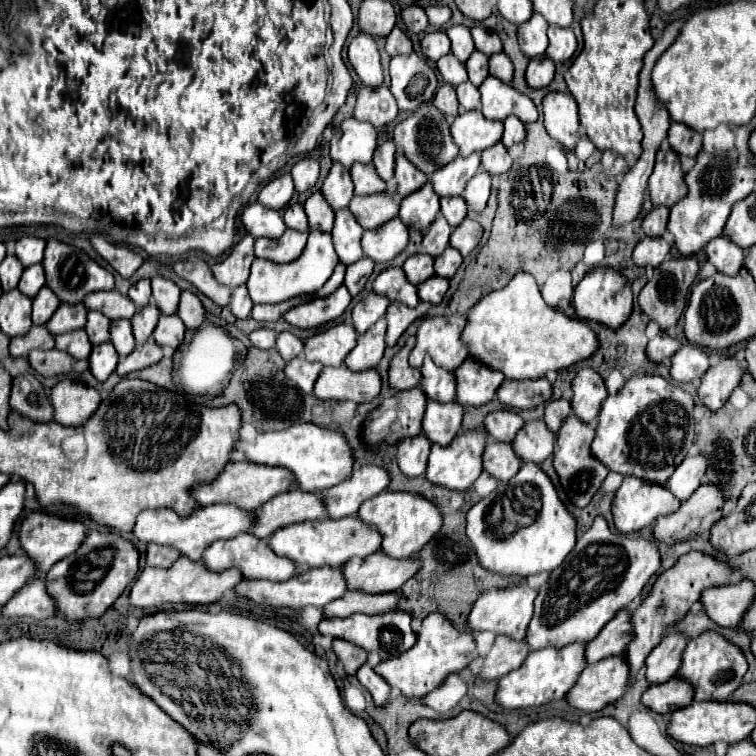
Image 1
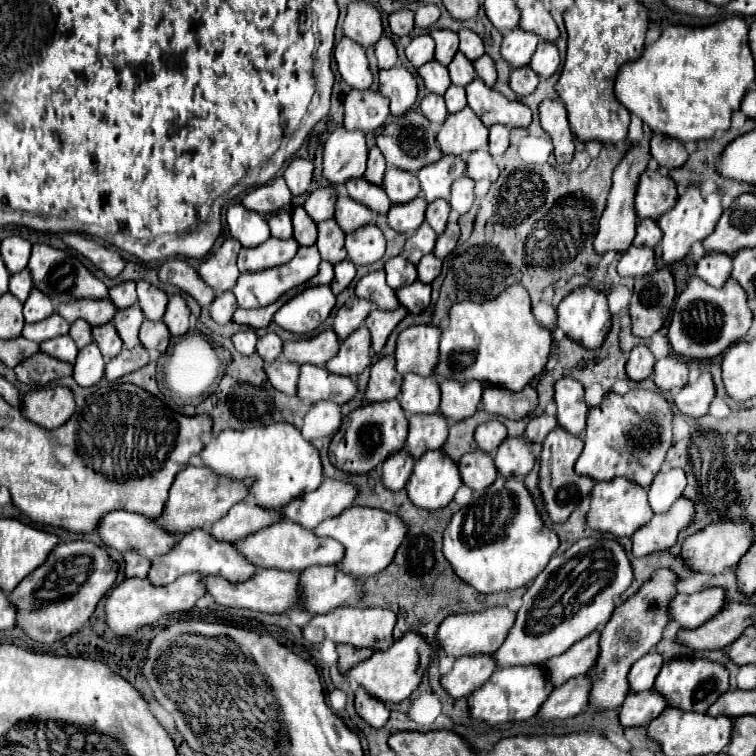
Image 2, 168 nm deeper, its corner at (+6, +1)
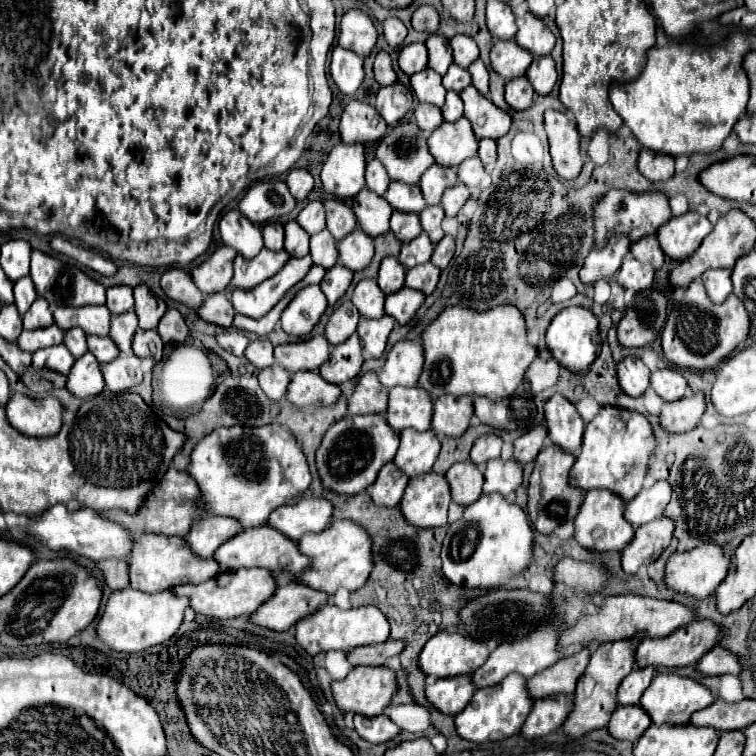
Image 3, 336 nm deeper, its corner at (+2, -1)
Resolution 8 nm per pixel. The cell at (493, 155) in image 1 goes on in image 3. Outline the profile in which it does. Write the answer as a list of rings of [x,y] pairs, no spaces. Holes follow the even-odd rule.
[[[472,157],[472,159],[466,159],[464,163],[460,163],[458,175],[460,175],[460,181],[464,185],[468,185],[468,187],[482,187],[482,189],[486,189],[492,183],[490,175],[486,173],[486,169],[480,163],[478,157]]]

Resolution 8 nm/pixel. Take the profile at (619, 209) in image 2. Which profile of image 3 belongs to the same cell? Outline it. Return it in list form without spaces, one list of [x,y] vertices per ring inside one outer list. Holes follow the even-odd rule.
[[[612,235],[604,247],[594,247],[584,261],[580,279],[584,283],[594,283],[598,279],[610,279],[622,265],[622,259],[630,251],[628,235]]]

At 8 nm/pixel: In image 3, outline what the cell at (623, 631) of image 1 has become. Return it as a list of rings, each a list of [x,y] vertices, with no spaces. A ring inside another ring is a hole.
[[[584,647],[580,653],[560,659],[560,663],[536,673],[532,679],[528,679],[528,691],[534,699],[540,697],[552,697],[558,693],[570,695],[576,689],[576,681],[584,673],[586,665],[590,661],[590,651]]]

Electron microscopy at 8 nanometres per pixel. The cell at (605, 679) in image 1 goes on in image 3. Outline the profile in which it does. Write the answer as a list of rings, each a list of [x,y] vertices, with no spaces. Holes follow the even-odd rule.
[[[556,695],[556,697],[544,697],[534,701],[534,709],[530,711],[524,727],[520,733],[528,739],[542,737],[558,729],[568,713],[574,709],[574,697],[572,695]]]

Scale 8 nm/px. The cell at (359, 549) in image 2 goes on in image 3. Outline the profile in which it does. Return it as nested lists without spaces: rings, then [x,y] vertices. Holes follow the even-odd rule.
[[[350,519],[334,521],[320,533],[304,535],[298,541],[298,547],[304,555],[308,555],[312,559],[312,565],[308,567],[308,571],[300,573],[298,577],[296,575],[290,575],[290,577],[294,577],[296,581],[300,581],[308,587],[314,587],[318,591],[326,591],[330,595],[334,595],[338,591],[338,587],[346,587],[348,591],[360,589],[368,581],[368,577],[374,569],[372,537],[364,527],[360,527],[358,523],[352,523]]]

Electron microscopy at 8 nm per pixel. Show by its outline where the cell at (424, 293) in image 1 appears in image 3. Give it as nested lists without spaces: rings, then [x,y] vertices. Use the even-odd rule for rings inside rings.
[[[402,287],[400,291],[386,297],[386,315],[394,317],[400,325],[406,325],[414,313],[422,307],[426,295],[420,291],[414,291],[410,287]]]

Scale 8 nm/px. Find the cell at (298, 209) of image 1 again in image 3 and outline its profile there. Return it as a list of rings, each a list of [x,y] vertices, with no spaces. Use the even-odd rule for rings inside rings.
[[[280,221],[266,223],[262,227],[262,235],[264,235],[264,247],[268,247],[272,251],[284,249],[284,225]]]

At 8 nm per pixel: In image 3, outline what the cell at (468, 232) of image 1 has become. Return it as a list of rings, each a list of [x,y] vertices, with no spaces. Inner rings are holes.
[[[446,235],[440,243],[436,243],[434,247],[434,255],[432,255],[432,263],[440,269],[444,269],[448,265],[448,261],[452,259],[454,255],[454,249],[456,249],[456,239],[452,235]]]

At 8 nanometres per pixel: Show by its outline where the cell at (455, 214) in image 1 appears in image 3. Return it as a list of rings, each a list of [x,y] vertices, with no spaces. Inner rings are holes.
[[[440,205],[436,207],[426,207],[422,213],[420,213],[420,223],[422,223],[422,229],[430,235],[432,243],[438,243],[442,237],[444,237],[444,231],[440,227],[444,219],[444,209]]]

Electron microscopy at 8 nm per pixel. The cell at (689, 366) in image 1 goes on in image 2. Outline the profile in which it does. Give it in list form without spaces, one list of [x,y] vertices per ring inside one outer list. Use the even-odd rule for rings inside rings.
[[[668,355],[654,365],[652,375],[660,391],[676,391],[688,383],[688,363],[678,355]]]

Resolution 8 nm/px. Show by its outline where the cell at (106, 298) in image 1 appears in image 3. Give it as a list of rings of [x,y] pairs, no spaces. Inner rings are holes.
[[[106,305],[92,307],[54,307],[54,321],[64,331],[70,327],[82,327],[88,335],[108,335],[110,311]]]

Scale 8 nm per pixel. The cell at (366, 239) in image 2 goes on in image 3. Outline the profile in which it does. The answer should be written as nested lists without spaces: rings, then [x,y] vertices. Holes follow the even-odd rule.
[[[356,227],[348,237],[344,237],[338,243],[338,251],[340,251],[338,263],[350,267],[352,271],[362,271],[370,265],[374,257],[374,239],[366,235],[360,227]]]

